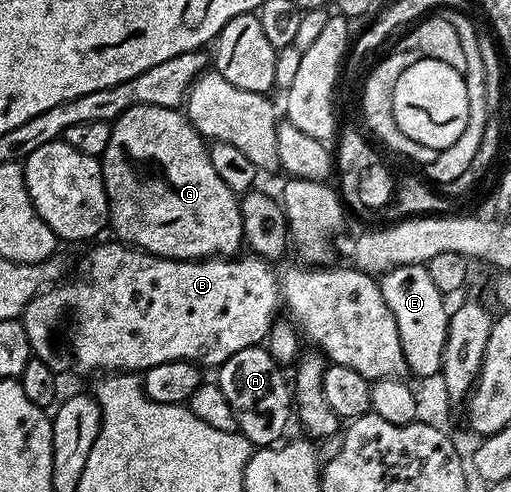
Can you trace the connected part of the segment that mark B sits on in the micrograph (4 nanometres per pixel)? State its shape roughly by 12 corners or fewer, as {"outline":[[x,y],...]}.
{"outline":[[110,239],[21,322],[52,371],[223,365],[286,304],[327,362],[405,378],[357,267]]}

